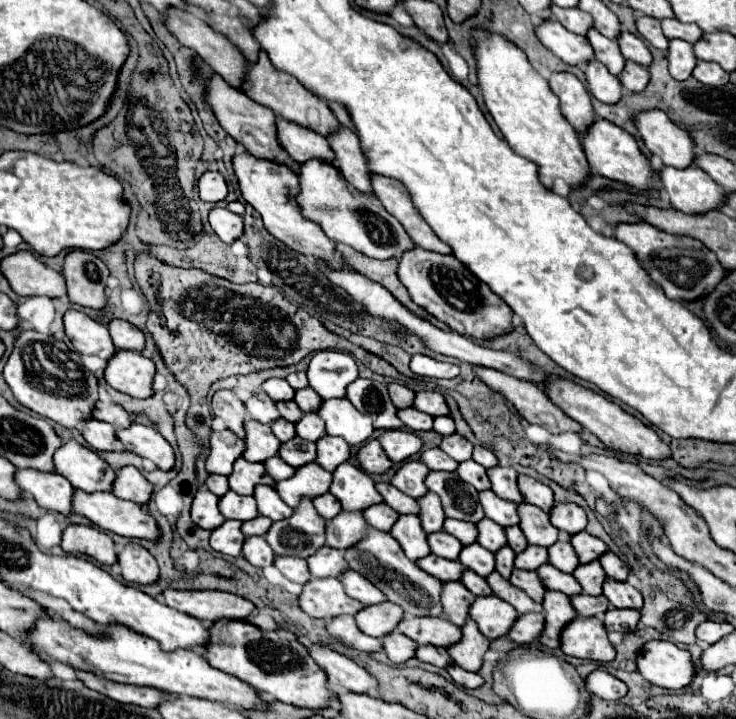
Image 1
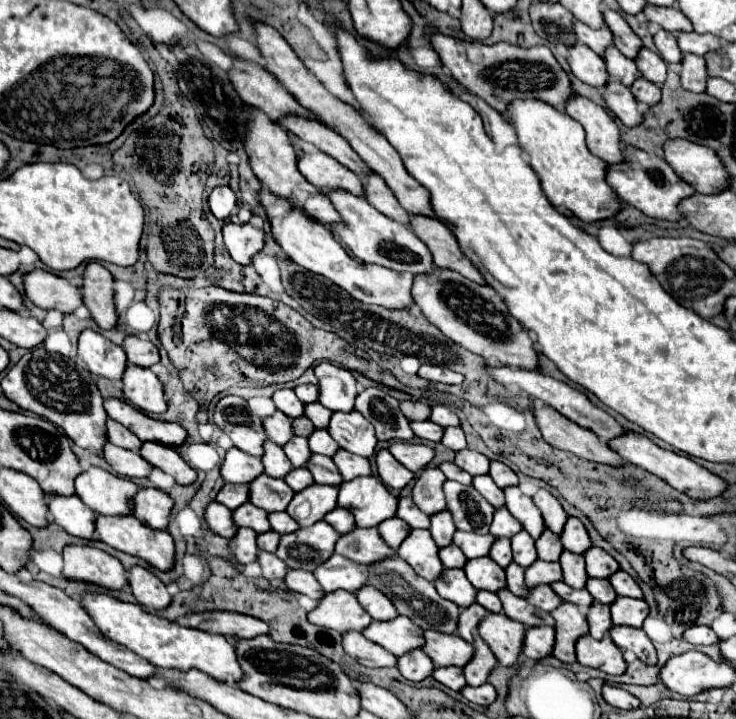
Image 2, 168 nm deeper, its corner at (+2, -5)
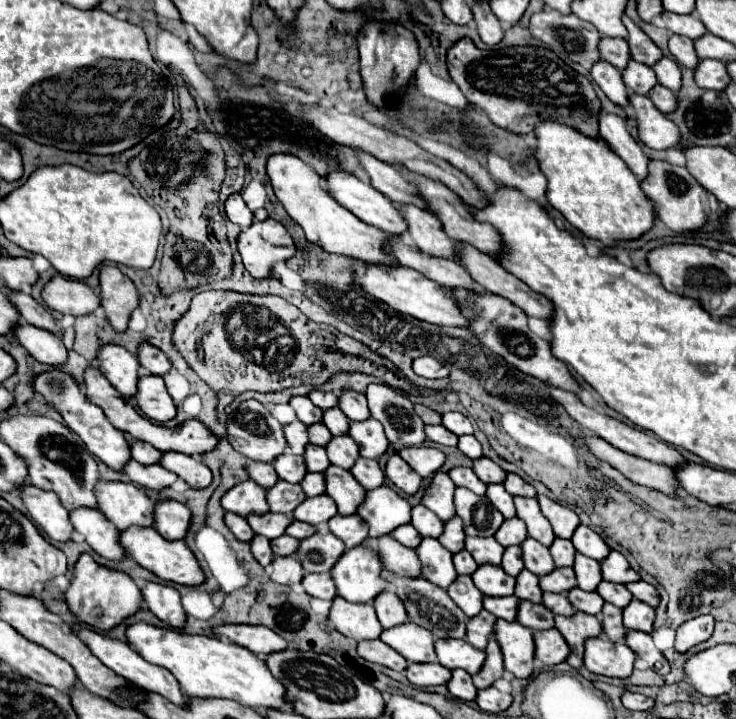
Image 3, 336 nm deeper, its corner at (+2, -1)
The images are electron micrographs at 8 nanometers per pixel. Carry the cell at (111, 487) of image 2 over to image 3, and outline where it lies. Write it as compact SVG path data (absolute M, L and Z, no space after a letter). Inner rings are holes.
M97 483L97 501L101 513L115 523L119 531L129 527L153 527L155 501L151 501L143 489L133 483Z

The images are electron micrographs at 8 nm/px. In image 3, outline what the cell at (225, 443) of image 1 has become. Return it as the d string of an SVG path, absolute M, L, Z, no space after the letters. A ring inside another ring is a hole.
M253 461L253 463L247 465L247 473L249 473L249 477L251 477L255 483L259 483L259 485L265 487L265 489L273 487L273 485L279 481L279 475L275 473L273 465L261 465L261 463Z

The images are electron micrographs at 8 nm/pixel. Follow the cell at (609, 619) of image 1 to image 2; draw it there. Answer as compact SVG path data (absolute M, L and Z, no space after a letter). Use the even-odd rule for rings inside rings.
M615 625L615 627L611 627L609 637L613 639L615 645L619 645L619 649L633 651L647 665L657 663L655 647L653 647L651 639L645 635L643 629L633 629L633 627L627 627L627 625ZM651 653L653 653L653 657L649 657Z

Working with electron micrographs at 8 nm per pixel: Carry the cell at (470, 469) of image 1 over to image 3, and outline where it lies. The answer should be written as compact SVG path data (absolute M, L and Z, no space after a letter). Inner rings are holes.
M487 485L487 497L489 497L489 501L503 513L505 519L515 517L513 497L505 491L503 485Z

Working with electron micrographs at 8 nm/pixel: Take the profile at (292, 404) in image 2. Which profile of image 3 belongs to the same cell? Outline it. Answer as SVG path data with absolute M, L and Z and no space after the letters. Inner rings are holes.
M293 397L289 405L295 409L299 421L303 421L305 425L315 425L315 423L323 421L323 409L317 409L309 401L309 397Z

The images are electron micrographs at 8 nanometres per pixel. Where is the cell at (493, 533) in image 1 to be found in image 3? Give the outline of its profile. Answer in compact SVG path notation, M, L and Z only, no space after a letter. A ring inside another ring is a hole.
M509 547L509 549L505 549L501 567L503 567L503 571L505 571L507 575L517 577L517 575L525 569L525 565L523 565L523 551L521 551L521 547Z

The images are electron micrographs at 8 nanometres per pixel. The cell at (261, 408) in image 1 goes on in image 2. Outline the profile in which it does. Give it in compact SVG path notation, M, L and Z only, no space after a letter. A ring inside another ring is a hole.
M275 411L273 415L265 417L263 419L263 429L265 429L265 435L280 447L283 447L285 441L289 441L289 437L293 435L291 419L281 411Z

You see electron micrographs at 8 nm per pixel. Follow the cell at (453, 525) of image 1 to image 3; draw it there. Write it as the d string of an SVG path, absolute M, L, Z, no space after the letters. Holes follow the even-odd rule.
M467 537L465 549L473 555L479 565L501 565L505 547L493 537Z

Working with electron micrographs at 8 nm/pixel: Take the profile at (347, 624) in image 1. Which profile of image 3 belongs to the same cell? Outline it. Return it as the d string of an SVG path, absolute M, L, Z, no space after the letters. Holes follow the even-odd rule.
M381 639L361 641L361 643L357 645L357 653L359 653L359 657L363 657L365 661L379 663L379 665L389 667L389 669L393 669L393 671L405 671L405 669L407 669L405 657L401 657L395 649L391 649L389 645L385 645Z

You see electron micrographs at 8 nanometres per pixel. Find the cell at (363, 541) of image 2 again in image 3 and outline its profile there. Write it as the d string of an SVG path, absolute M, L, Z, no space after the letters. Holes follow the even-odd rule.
M379 537L379 539L367 539L363 545L369 545L373 549L379 551L383 565L401 575L401 577L423 577L421 571L421 561L417 557L417 553L413 549L405 549L401 547L397 541L393 541L393 537Z

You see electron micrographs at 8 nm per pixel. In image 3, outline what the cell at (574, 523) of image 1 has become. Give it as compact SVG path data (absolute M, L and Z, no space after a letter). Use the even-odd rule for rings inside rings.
M579 525L577 527L577 533L573 535L573 545L579 553L595 559L595 561L603 561L607 555L609 555L609 547L607 543L601 539L599 533L595 533L591 527L587 525Z

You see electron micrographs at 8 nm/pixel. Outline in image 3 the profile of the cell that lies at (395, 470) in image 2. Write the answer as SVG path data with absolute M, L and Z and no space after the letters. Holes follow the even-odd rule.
M397 453L389 457L385 475L397 489L405 491L407 495L415 495L421 487L421 477L417 477L417 473L413 473L413 469L409 469L409 465Z

